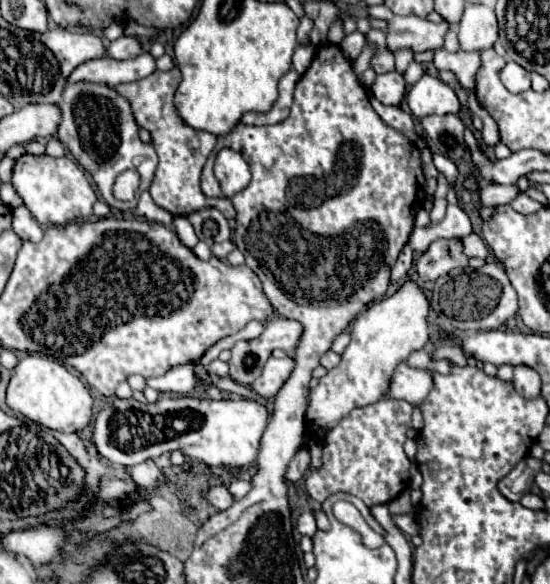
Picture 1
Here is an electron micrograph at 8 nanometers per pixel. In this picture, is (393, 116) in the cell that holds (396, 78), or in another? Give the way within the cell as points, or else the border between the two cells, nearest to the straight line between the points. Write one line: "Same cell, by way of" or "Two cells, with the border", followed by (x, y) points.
Two cells, with the border (371, 97), (377, 98), (383, 105), (386, 106), (403, 105)

